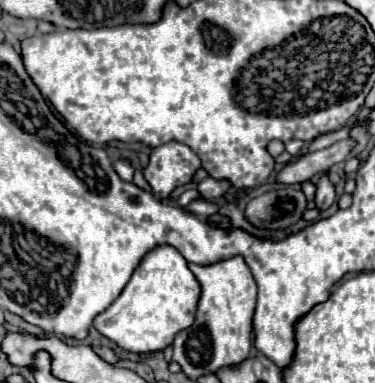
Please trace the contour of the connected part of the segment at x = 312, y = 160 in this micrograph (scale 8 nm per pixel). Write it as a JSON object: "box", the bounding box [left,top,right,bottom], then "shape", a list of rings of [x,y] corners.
{"box":[277,137,355,185],"shape":[[[349,137],[349,139],[343,139],[343,141],[333,143],[333,145],[327,147],[327,149],[321,149],[321,151],[307,153],[307,155],[303,155],[303,157],[297,157],[295,163],[287,165],[287,167],[277,175],[277,181],[285,183],[285,185],[295,185],[295,183],[309,181],[309,179],[313,179],[317,173],[321,175],[321,173],[329,171],[335,163],[345,161],[353,147],[355,147],[355,141]]]}

